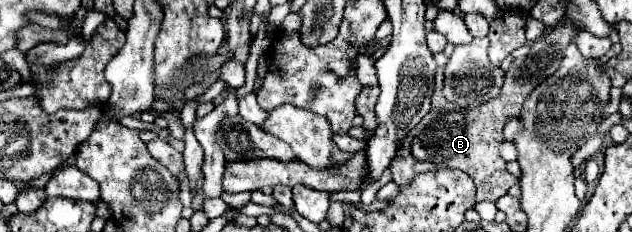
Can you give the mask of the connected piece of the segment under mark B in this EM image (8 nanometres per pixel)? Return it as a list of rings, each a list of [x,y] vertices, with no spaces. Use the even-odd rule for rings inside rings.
[[[564,18],[566,24],[558,24],[544,40],[538,40],[530,46],[530,54],[526,58],[518,58],[512,62],[512,66],[506,70],[506,80],[500,90],[500,94],[490,100],[488,104],[480,108],[458,108],[456,104],[448,102],[442,96],[444,82],[442,80],[442,68],[436,72],[436,88],[432,94],[432,110],[422,118],[422,122],[414,128],[412,136],[404,138],[404,144],[400,152],[390,162],[392,178],[398,186],[406,186],[416,174],[420,172],[432,172],[438,168],[460,168],[476,182],[476,198],[478,202],[490,200],[496,202],[502,198],[514,184],[518,184],[518,178],[506,170],[506,162],[502,160],[498,146],[504,142],[504,122],[508,116],[520,116],[520,106],[524,98],[548,76],[552,76],[562,60],[562,54],[566,46],[572,42],[570,36],[574,34],[576,26],[570,24]],[[428,160],[442,160],[438,164]]]

